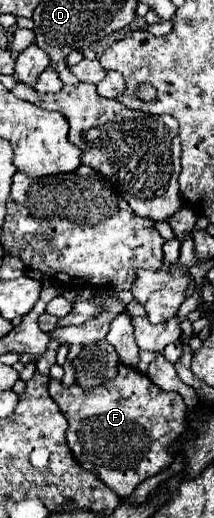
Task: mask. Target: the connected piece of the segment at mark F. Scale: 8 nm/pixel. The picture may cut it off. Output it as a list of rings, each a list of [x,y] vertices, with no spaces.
[[[128,365],[118,367],[114,379],[104,379],[92,389],[82,389],[78,383],[64,387],[62,381],[50,379],[50,397],[68,421],[66,443],[74,459],[98,475],[120,499],[130,497],[144,479],[166,471],[174,461],[176,443],[186,433],[188,407],[182,397],[162,391]]]

